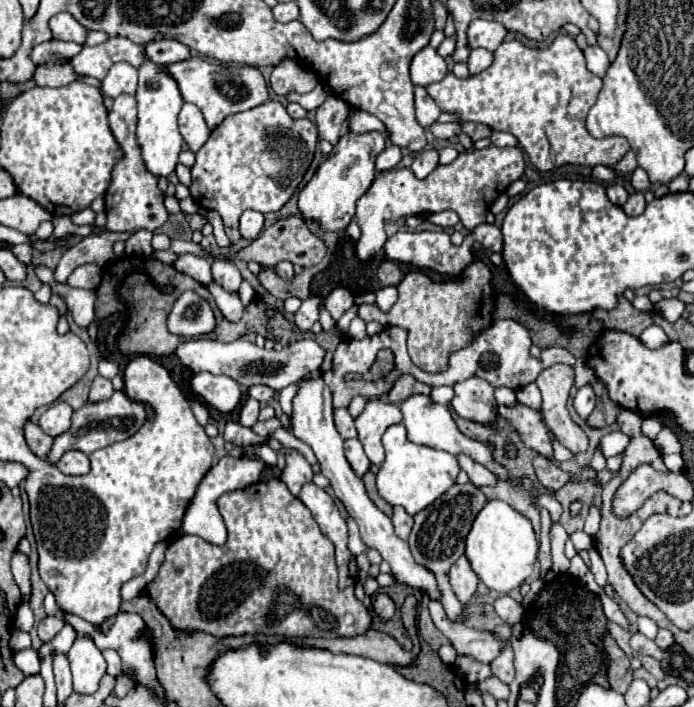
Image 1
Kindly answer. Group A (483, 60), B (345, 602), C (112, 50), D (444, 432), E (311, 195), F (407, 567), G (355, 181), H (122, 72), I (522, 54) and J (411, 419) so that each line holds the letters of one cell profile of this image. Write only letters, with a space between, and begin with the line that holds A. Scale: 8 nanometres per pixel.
A
B
C
D J
E G
F
H
I

